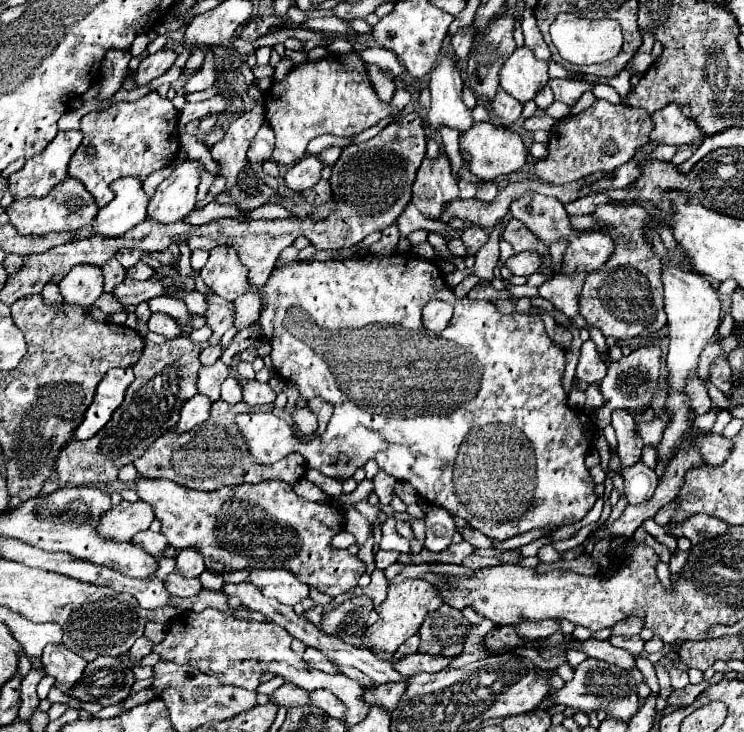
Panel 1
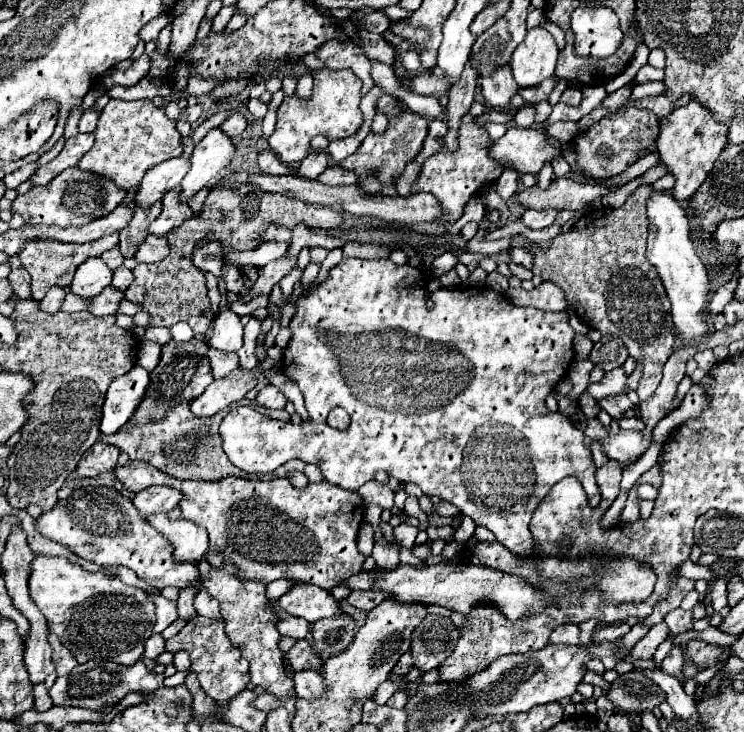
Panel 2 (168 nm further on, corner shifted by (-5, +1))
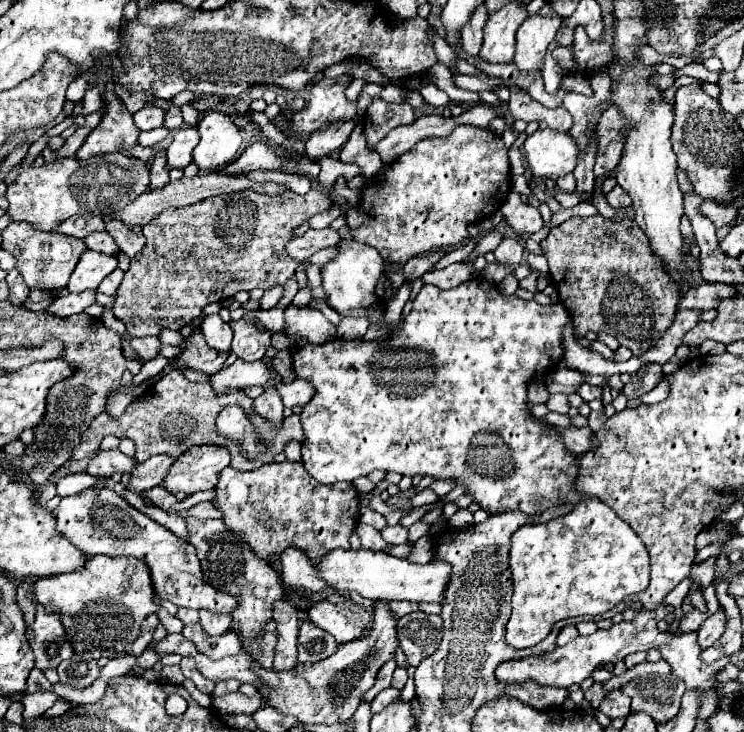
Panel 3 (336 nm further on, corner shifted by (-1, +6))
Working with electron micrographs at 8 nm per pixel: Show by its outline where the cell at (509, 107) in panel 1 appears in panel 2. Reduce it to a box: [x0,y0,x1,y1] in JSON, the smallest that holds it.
[480,66,518,108]

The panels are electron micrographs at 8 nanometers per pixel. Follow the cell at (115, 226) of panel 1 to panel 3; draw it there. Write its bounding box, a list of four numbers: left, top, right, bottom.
[166,127,198,169]

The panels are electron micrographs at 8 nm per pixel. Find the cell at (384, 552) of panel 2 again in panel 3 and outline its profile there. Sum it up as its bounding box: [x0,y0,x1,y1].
[360,507,386,531]

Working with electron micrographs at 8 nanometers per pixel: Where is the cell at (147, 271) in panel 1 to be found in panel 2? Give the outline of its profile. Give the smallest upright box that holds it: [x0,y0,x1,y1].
[112,268,134,290]

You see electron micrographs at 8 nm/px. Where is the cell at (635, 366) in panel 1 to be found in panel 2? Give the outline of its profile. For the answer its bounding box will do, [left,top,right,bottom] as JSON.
[586,368,628,400]

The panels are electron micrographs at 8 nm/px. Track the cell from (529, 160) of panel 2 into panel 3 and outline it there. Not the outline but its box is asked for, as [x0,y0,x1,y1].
[524,129,578,177]

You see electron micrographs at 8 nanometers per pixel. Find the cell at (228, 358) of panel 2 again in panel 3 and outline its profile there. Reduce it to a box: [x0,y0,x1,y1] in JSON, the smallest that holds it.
[202,315,232,353]

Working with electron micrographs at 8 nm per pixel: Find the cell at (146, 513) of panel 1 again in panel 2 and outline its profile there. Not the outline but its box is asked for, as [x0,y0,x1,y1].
[132,486,180,518]

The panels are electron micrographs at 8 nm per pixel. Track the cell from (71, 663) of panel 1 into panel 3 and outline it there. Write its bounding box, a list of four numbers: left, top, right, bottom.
[26,597,72,671]

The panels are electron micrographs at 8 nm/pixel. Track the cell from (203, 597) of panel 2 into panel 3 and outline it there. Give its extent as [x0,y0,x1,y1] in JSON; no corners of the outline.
[200,611,230,635]

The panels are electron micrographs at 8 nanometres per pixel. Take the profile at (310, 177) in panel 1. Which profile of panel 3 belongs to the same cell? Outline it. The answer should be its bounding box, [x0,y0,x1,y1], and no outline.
[306,121,356,159]

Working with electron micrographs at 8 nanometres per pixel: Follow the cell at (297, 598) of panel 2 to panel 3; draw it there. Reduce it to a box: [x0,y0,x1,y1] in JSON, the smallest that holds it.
[308,601,372,645]

